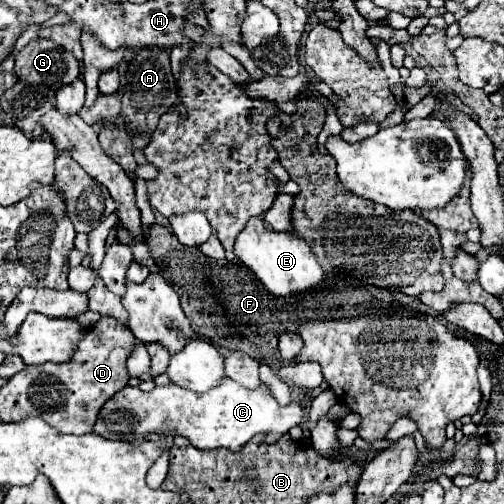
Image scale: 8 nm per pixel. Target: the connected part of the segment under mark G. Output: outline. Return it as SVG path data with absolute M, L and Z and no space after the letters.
M33 39L15 55L15 73L27 83L45 83L55 91L79 77L79 61L49 39Z

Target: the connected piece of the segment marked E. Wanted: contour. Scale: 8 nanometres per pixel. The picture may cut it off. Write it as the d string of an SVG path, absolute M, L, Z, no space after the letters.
M253 217L247 221L243 231L235 241L235 255L241 259L273 295L293 295L309 287L315 287L323 279L323 269L317 263L311 247L293 233L277 233L269 225L265 227L263 217Z

